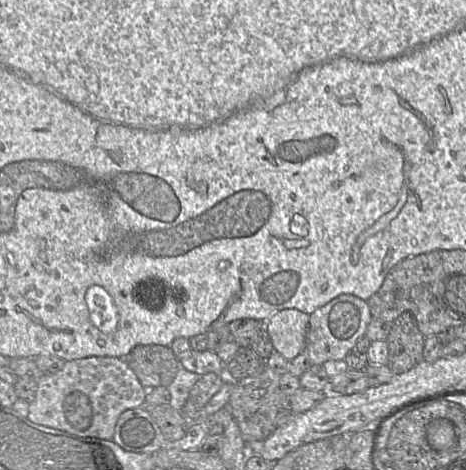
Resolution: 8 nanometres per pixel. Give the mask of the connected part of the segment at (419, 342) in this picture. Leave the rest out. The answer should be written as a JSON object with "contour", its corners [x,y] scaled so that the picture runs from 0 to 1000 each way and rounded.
{"contour":[[[880,664],[863,666],[841,687],[828,728],[830,779],[845,798],[878,789],[908,768],[912,717]]]}

